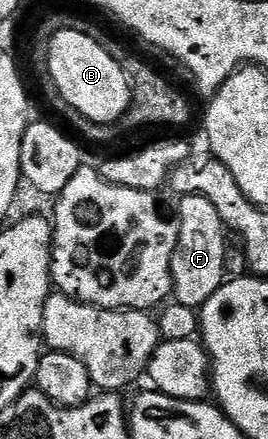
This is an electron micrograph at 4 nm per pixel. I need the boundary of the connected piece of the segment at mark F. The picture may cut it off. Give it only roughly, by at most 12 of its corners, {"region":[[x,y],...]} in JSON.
{"region":[[206,197],[178,199],[174,301],[200,309],[225,280],[225,238]]}

